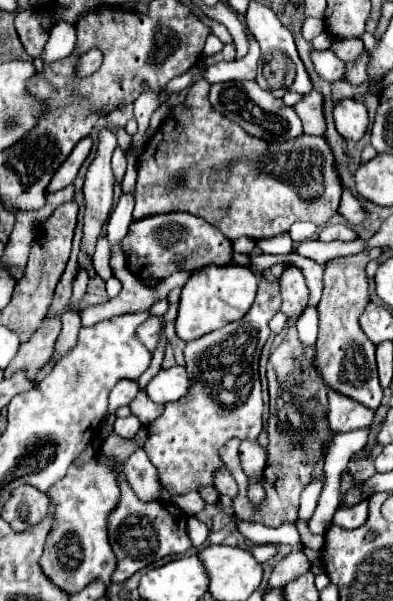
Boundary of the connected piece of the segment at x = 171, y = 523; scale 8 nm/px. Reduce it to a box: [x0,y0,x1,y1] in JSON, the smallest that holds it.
[109,477,193,583]

